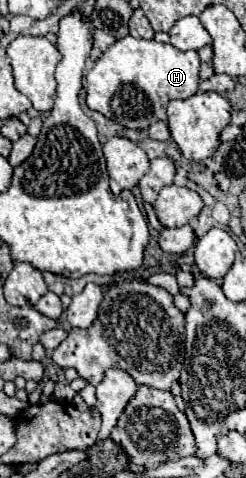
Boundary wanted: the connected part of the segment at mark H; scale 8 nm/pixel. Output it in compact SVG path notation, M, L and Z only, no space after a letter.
M124 36L116 40L86 72L86 104L90 110L120 122L126 128L146 130L158 120L166 120L166 104L174 98L190 98L198 90L200 60L194 50L182 52L172 44L158 44Z

